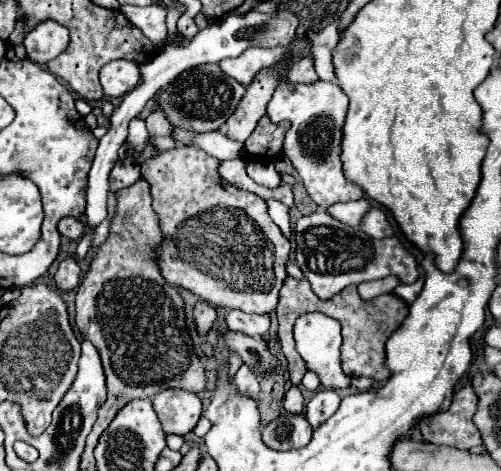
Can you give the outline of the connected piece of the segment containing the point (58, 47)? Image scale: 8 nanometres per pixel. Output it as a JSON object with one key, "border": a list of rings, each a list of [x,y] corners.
{"border":[[[41,21],[31,29],[23,41],[27,57],[39,65],[47,65],[69,45],[69,29],[57,21]]]}

